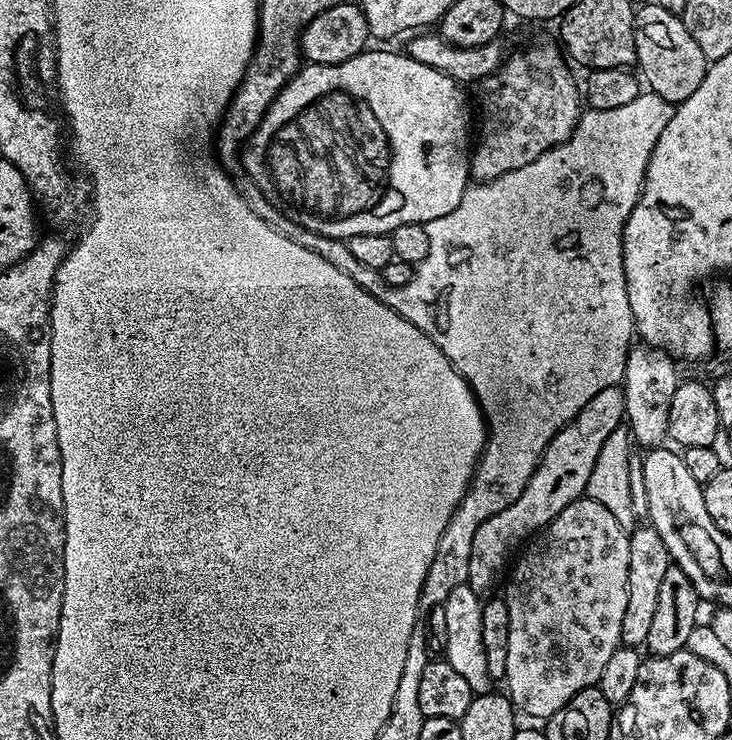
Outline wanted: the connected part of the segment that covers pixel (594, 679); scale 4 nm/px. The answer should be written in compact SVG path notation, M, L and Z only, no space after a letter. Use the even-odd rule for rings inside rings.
M581 498L570 502L558 518L551 520L543 532L519 553L520 561L511 565L512 581L502 592L506 610L510 610L510 642L506 642L503 683L508 684L508 699L521 713L537 716L540 722L547 721L548 717L562 710L574 694L599 685L610 654L621 647L626 578L630 574L629 535L629 529L618 526L618 518L614 518L602 502Z

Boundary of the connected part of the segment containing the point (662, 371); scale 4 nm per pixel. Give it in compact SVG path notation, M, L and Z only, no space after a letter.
M636 346L628 353L622 381L625 419L633 441L639 447L659 447L667 441L670 401L680 383L675 366L673 357L653 346Z

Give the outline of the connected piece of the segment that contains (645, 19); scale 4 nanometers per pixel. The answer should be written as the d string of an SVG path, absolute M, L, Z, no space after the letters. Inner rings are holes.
M648 2L641 8L639 5L635 13L635 67L647 91L658 94L658 98L666 98L666 102L673 106L686 102L686 98L690 98L690 94L694 94L694 90L702 86L702 78L706 78L706 70L710 63L706 54L702 54L698 42L690 38L690 30L686 30L683 19L677 13L666 10L655 2Z

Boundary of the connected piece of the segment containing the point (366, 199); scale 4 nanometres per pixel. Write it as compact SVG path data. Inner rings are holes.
M365 50L359 52L354 58L350 58L341 64L314 64L311 62L305 63L292 81L287 84L283 90L276 95L274 102L266 110L266 114L262 118L262 122L254 130L254 134L247 137L244 149L244 168L248 171L250 179L256 183L256 188L272 203L273 209L279 210L285 216L289 216L294 222L298 222L301 228L317 232L323 236L330 238L338 238L339 240L350 239L354 234L382 234L387 232L391 234L398 226L406 226L407 224L428 224L434 218L442 218L442 214L450 214L450 210L454 210L454 206L458 206L458 202L462 202L462 194L470 186L470 173L472 170L472 162L470 159L470 136L468 140L468 108L464 105L464 96L461 85L456 83L454 78L450 78L446 74L442 74L438 70L434 70L430 66L422 66L422 62L414 62L414 58L410 58L406 54L400 56L396 52L372 52L373 50Z

